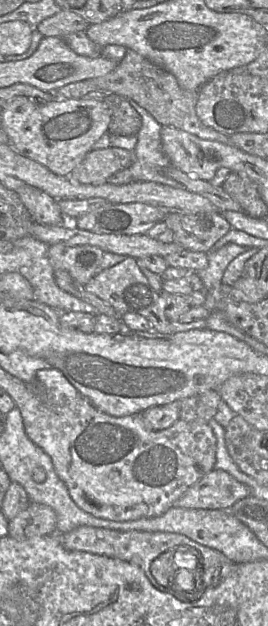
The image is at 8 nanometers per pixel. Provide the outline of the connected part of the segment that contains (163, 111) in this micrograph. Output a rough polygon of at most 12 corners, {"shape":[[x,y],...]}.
{"shape":[[127,49],[99,92],[134,100],[162,126],[230,143],[196,114],[199,91]]}

